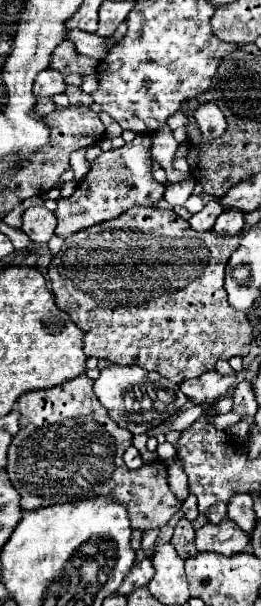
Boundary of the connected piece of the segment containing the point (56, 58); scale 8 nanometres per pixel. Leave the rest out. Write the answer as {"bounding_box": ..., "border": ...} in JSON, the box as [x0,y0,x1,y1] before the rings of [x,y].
{"bounding_box":[50,40,98,74],"border":[[[64,40],[56,50],[54,50],[54,56],[50,58],[50,68],[54,70],[60,70],[64,74],[96,74],[96,66],[98,62],[94,58],[86,58],[86,56],[80,56],[74,48],[72,48],[72,42]]]}

